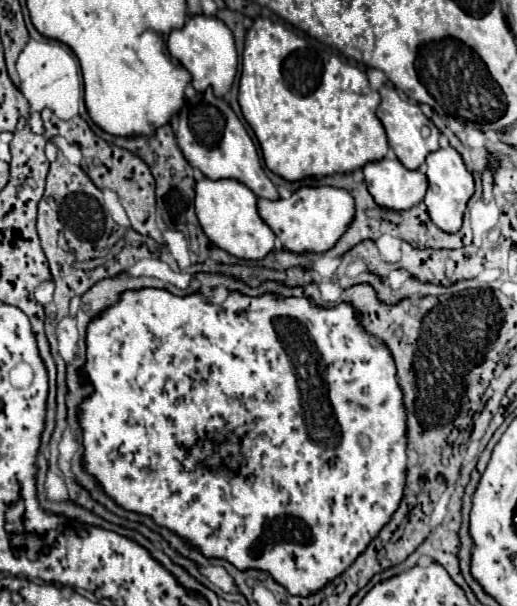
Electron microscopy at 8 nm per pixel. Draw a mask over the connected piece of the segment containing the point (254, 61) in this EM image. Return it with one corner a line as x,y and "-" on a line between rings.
257,18
247,32
239,80
241,112
257,136
267,168
287,182
301,182
307,178
319,180
329,172
353,172
369,162
383,160
389,144
383,124
375,116
379,102
381,96
369,86
363,70
341,62
333,52
319,50
307,38
287,30
281,22

